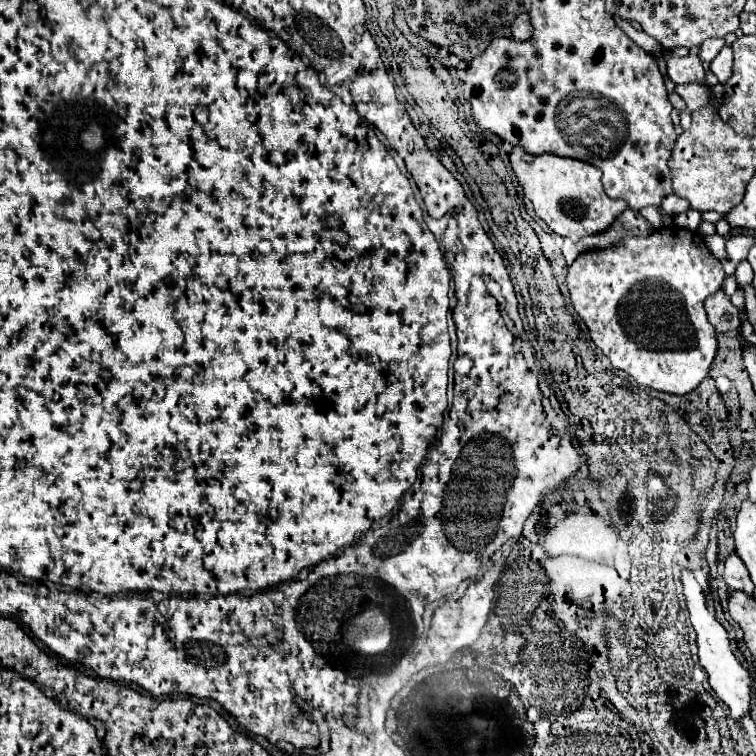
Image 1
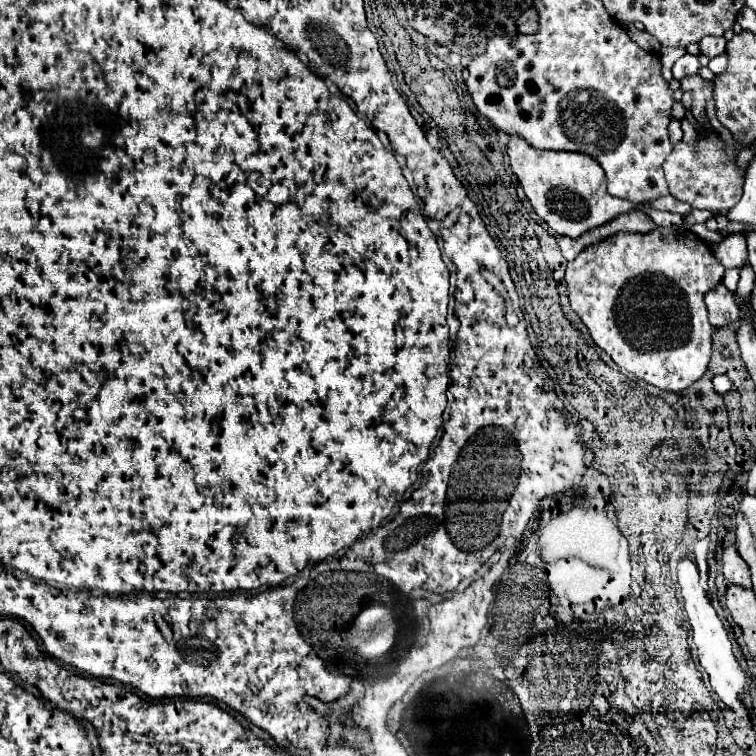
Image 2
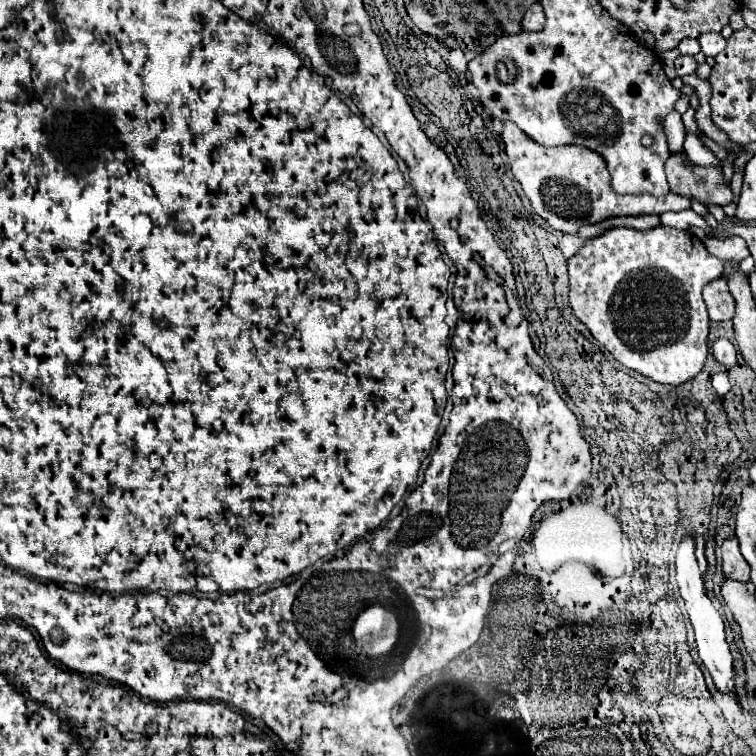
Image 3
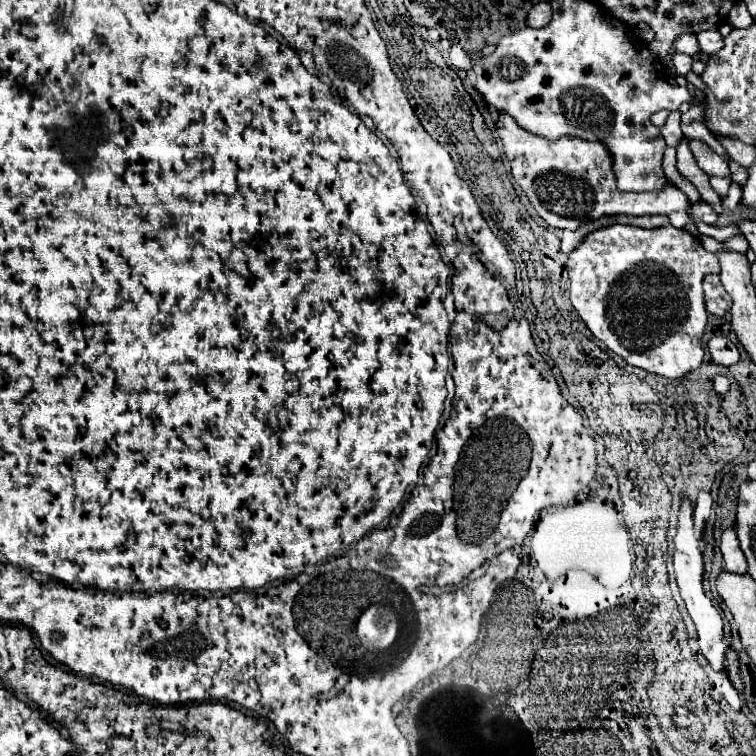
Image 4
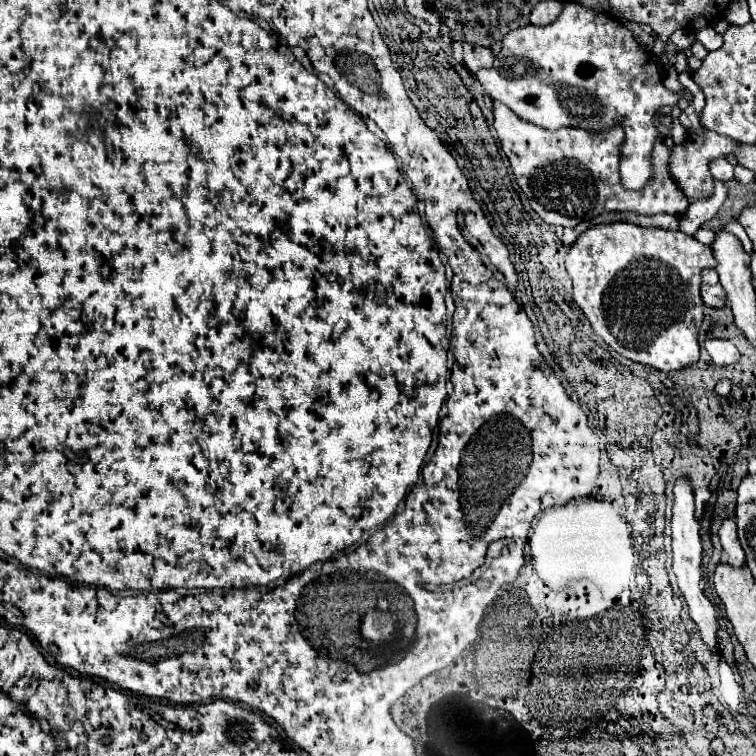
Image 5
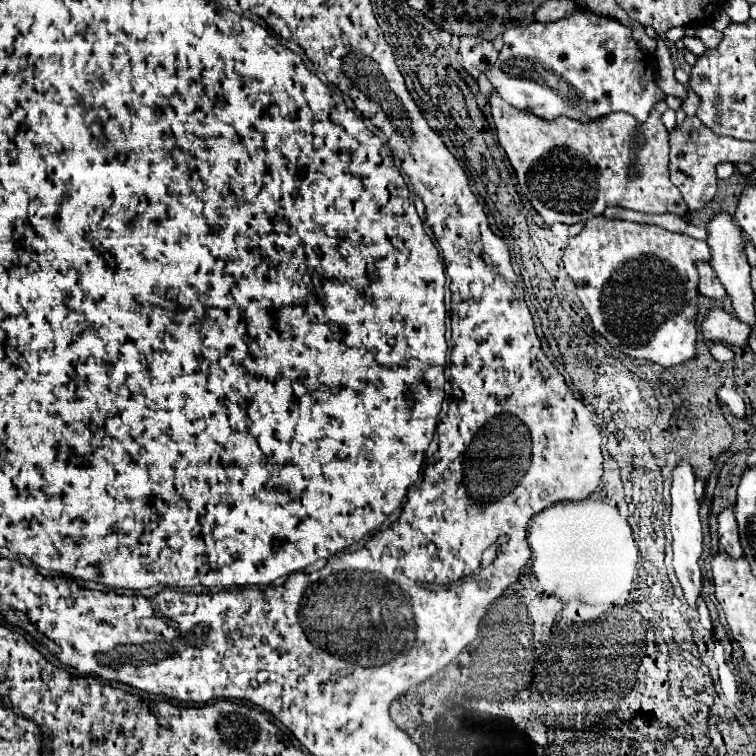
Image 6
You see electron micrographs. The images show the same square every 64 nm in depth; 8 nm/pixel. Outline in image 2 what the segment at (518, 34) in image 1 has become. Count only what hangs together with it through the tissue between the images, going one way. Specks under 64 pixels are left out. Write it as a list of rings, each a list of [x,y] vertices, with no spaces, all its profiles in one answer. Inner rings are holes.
[[[530,6],[530,8],[526,8],[524,12],[522,12],[522,16],[518,18],[518,32],[522,32],[522,34],[534,34],[536,30],[538,30],[538,14],[536,14],[536,8],[534,6]]]

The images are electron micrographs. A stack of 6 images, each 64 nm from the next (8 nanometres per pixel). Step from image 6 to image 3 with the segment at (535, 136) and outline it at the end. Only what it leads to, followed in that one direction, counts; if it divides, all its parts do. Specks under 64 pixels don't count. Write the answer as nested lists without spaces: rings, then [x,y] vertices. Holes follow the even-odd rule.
[[[504,122],[502,140],[506,146],[506,156],[510,158],[512,174],[532,202],[534,212],[558,232],[576,234],[580,226],[596,224],[610,216],[662,214],[668,210],[678,212],[690,208],[688,198],[670,192],[664,198],[656,198],[652,194],[616,194],[612,190],[612,178],[602,154],[596,154],[596,150],[588,150],[586,146],[544,148],[538,142],[532,142],[532,138],[520,132],[520,128],[516,128],[512,122]]]

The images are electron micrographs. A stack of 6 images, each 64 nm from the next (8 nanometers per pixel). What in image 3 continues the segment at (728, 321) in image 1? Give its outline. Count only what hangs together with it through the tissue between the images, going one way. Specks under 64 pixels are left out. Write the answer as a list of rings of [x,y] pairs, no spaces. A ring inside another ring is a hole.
[[[722,276],[712,280],[708,286],[704,286],[704,302],[710,320],[730,320],[734,316],[734,300]]]

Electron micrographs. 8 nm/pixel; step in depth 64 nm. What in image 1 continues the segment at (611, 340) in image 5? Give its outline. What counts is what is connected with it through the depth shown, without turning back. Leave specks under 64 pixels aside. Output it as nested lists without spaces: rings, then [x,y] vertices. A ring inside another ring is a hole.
[[[660,228],[646,238],[626,238],[618,246],[586,250],[568,268],[570,300],[590,330],[592,342],[610,358],[612,366],[630,374],[638,384],[668,394],[692,392],[708,374],[716,354],[716,330],[706,318],[706,296],[720,290],[724,270],[696,232]]]

